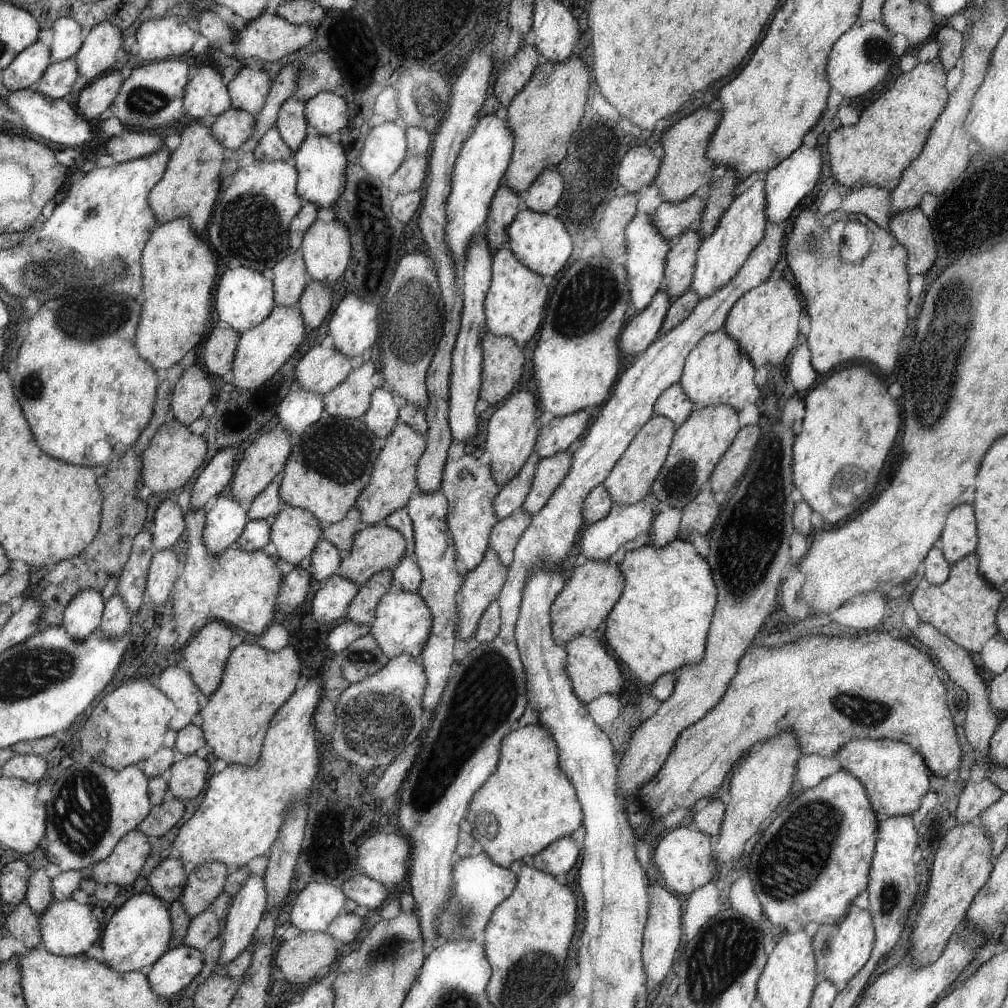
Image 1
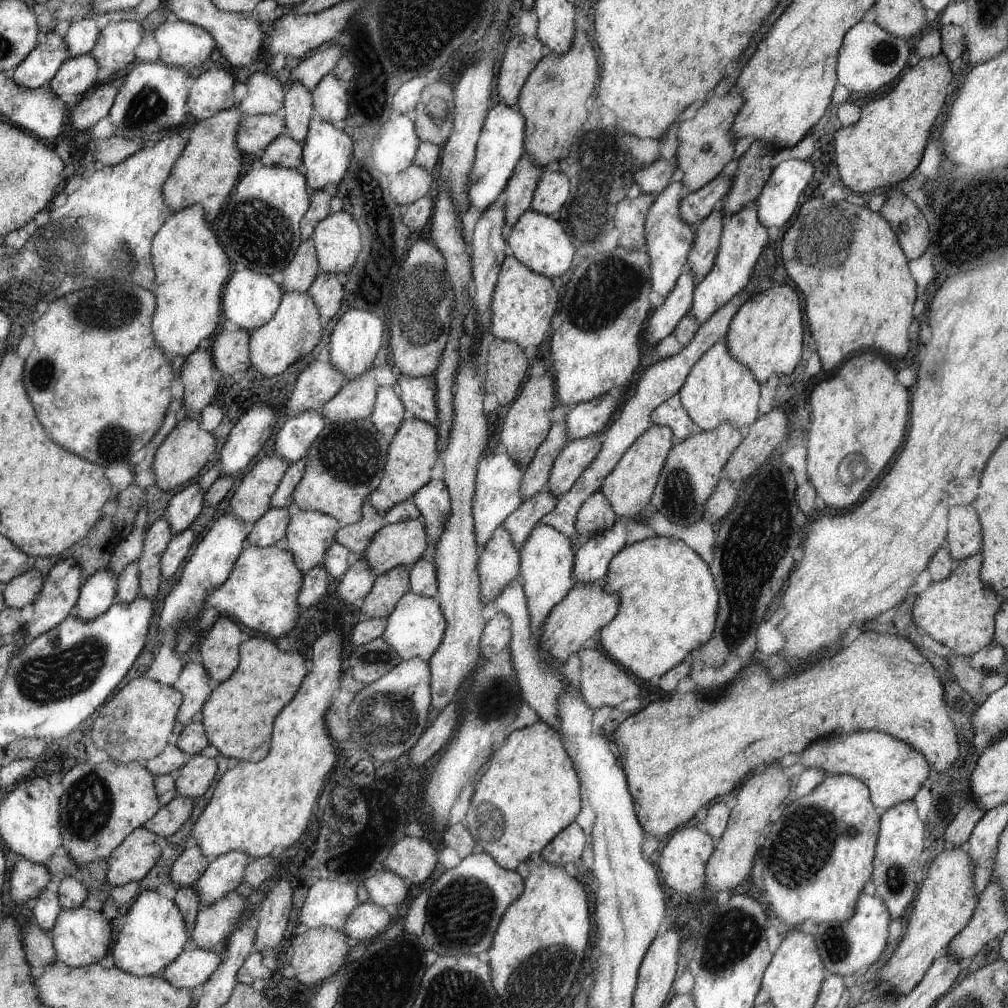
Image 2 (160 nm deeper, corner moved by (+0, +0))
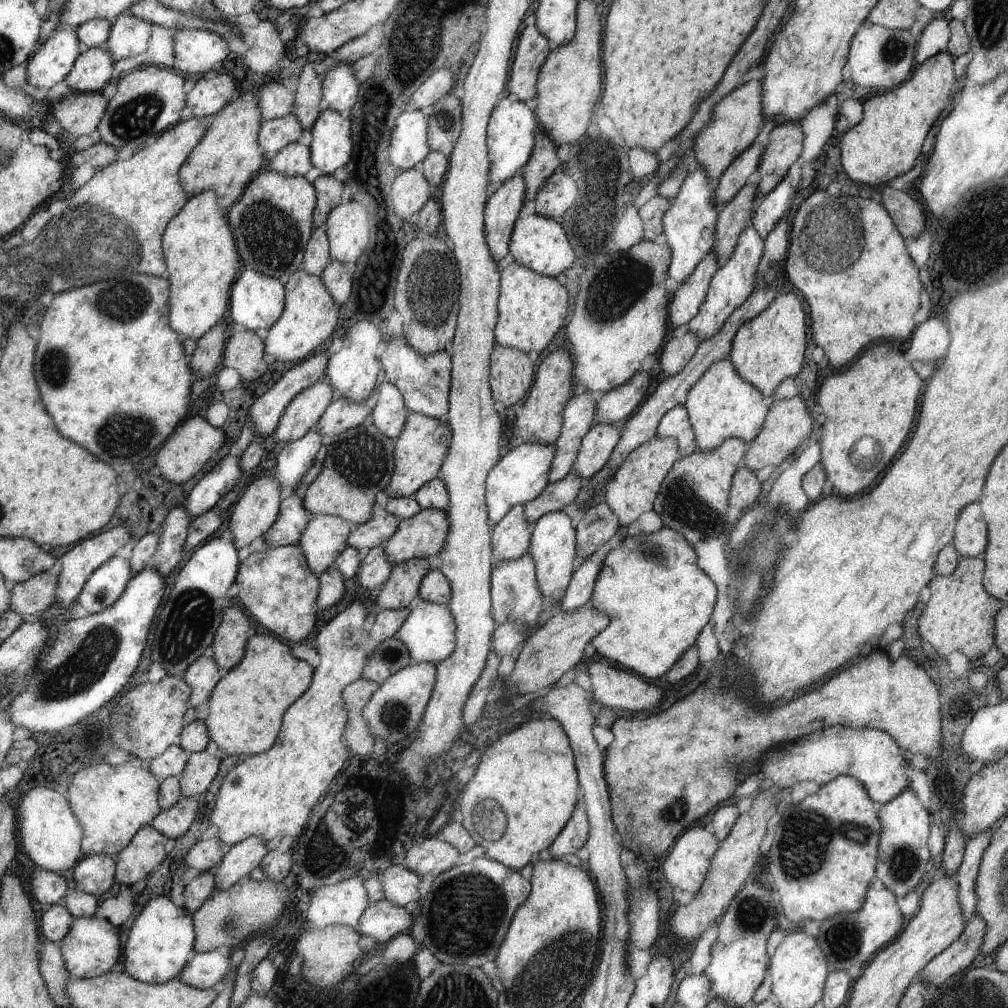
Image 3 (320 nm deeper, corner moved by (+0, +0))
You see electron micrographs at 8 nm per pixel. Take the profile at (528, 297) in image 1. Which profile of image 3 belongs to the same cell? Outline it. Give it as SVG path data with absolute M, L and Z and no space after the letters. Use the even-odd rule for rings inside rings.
M513 262L501 273L497 341L503 347L512 347L525 353L532 350L542 352L552 342L556 332L566 324L568 308L568 290L562 284L558 284L554 277L538 274Z

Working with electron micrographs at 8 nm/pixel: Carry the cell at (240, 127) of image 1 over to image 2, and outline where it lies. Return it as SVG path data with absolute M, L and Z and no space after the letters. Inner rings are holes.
M244 115L237 145L246 154L262 152L278 136L286 133L282 115Z

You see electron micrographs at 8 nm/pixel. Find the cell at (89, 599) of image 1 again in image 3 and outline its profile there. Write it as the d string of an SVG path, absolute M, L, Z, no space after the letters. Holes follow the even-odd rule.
M114 556L88 577L76 602L90 614L108 609L123 596L133 578L131 562Z

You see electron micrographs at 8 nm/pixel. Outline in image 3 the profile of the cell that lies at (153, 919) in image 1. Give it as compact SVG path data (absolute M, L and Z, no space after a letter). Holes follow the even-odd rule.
M152 897L136 918L128 936L121 963L126 974L143 983L161 985L175 980L197 955L194 914L175 906L168 897Z

